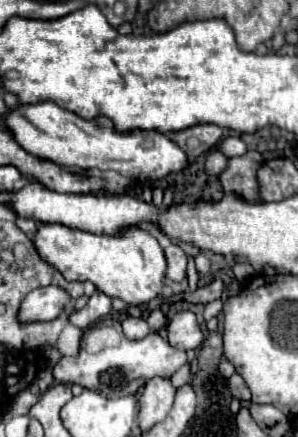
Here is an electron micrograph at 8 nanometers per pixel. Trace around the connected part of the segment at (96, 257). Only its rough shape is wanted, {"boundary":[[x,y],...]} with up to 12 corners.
{"boundary":[[40,225],[40,257],[128,305],[166,287],[166,257],[140,227],[120,237]]}

